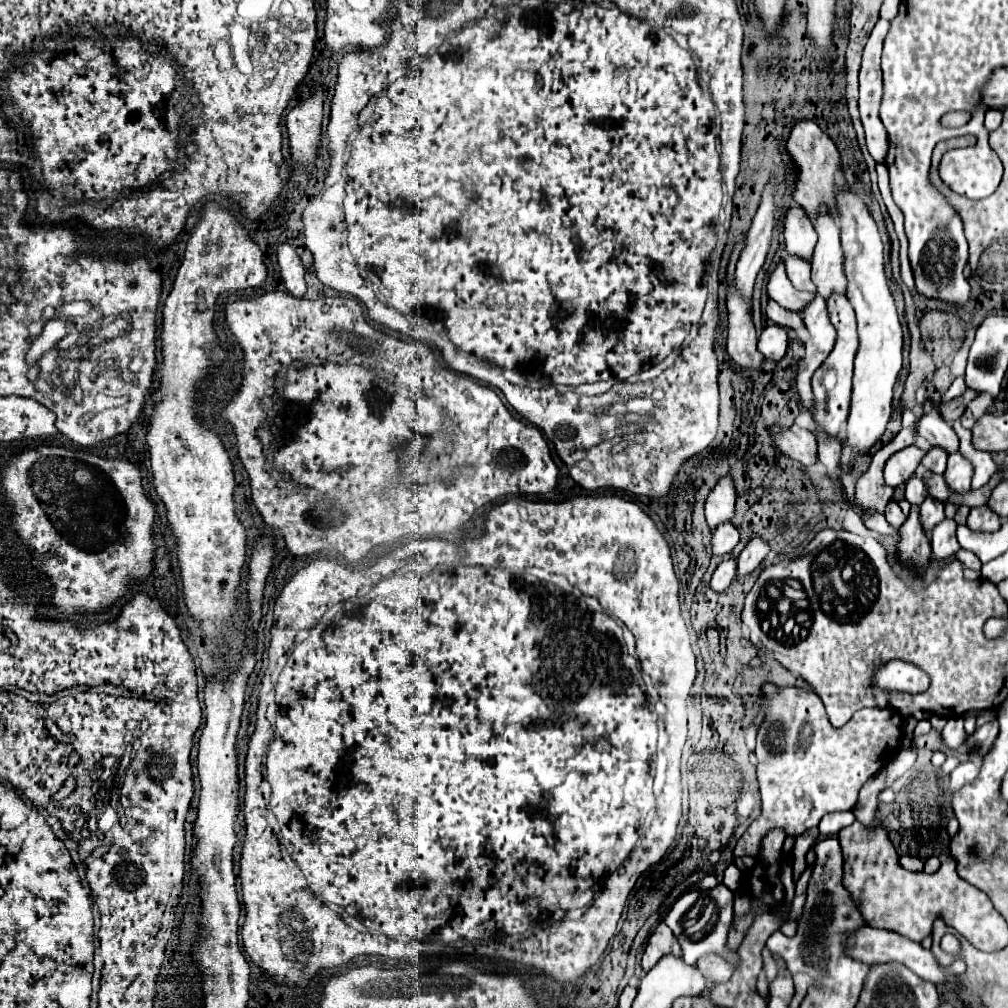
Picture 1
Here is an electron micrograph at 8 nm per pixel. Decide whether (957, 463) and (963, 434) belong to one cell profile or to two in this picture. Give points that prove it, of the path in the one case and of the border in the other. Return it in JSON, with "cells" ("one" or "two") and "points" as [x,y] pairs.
{"cells":"two","points":[[959,450],[962,452],[962,455],[965,455],[973,463],[974,466],[974,474],[972,477],[970,489]]}

